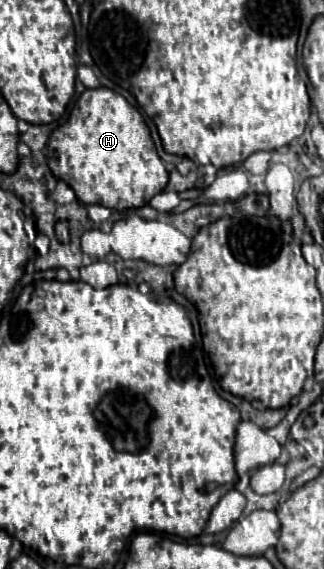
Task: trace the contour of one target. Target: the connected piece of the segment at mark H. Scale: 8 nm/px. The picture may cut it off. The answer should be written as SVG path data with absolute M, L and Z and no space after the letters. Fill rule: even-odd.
M105 87L83 91L69 121L51 133L47 165L57 179L63 179L75 191L81 203L97 203L115 211L147 205L169 181L141 113L119 93Z

